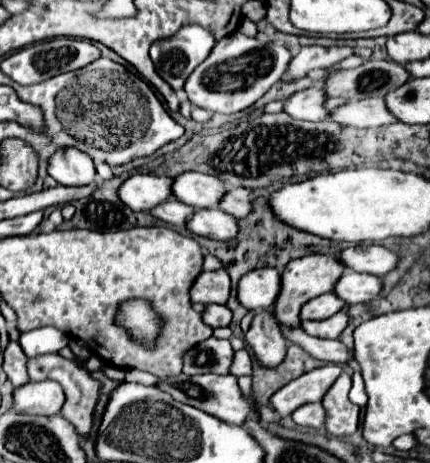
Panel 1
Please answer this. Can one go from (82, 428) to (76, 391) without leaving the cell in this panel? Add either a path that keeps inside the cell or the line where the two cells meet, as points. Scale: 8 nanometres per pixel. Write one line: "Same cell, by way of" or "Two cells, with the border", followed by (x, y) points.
Same cell, by way of (72, 415)

